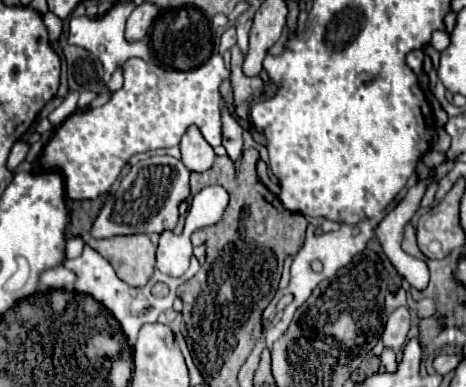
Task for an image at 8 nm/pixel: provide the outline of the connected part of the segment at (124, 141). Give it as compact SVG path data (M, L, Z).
M219 53L211 55L203 67L195 71L167 71L143 59L127 59L123 63L123 87L111 95L111 99L97 109L83 109L67 117L55 131L55 135L45 143L39 165L45 171L61 171L65 179L65 193L69 199L97 199L107 193L117 181L121 169L137 153L147 153L155 149L169 149L179 145L183 133L195 125L211 147L221 145L221 95L219 85L229 79L229 71L223 65Z

